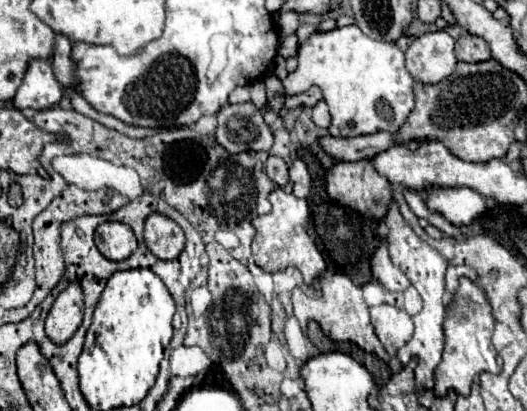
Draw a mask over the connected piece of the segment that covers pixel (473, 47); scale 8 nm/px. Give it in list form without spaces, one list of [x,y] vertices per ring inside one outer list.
[[[465,34],[455,42],[455,56],[461,62],[485,62],[491,60],[491,52],[489,46],[483,38],[473,36],[473,34]]]

